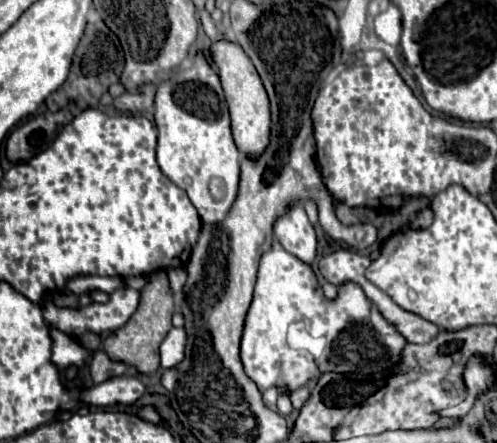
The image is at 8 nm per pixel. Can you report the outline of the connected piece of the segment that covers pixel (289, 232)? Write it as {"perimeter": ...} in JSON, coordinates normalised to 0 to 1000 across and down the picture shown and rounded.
{"perimeter":[[[604,458],[588,463],[567,490],[555,494],[551,530],[575,567],[628,598],[636,580],[636,521]]]}

